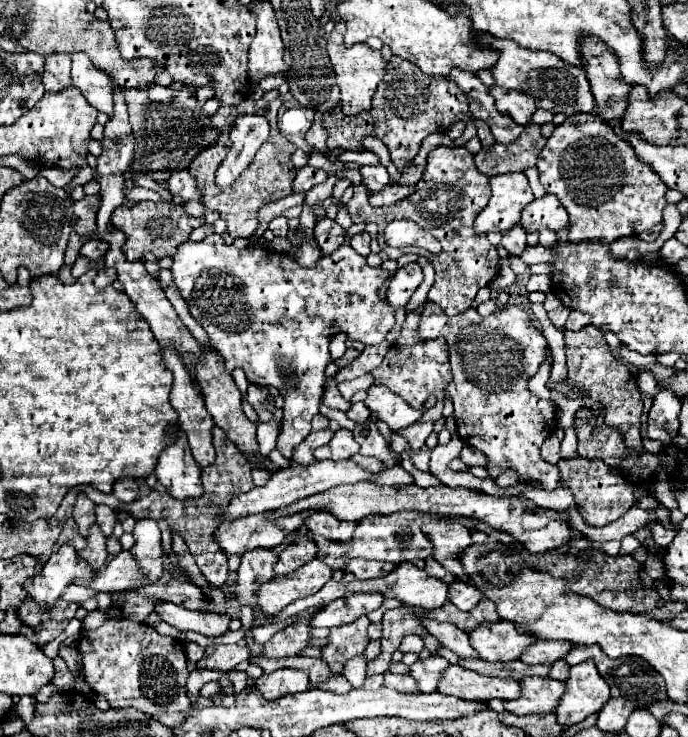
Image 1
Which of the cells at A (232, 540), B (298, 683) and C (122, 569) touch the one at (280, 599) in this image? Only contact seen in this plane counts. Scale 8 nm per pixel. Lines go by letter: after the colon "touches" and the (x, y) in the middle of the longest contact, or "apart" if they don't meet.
A: apart
B: apart
C: apart

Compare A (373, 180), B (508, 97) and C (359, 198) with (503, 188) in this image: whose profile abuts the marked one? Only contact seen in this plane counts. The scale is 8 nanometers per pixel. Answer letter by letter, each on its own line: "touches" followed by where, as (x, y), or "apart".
A: apart
B: apart
C: touches (481, 210)

